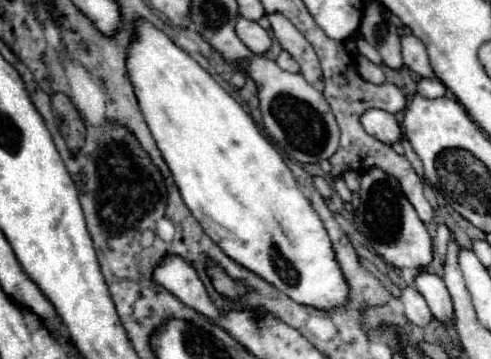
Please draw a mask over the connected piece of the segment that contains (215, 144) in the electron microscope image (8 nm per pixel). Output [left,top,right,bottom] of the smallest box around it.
[128,21,350,311]

